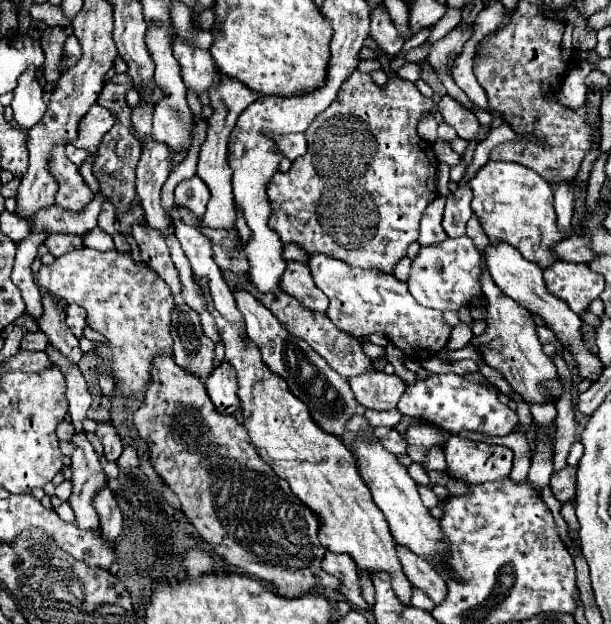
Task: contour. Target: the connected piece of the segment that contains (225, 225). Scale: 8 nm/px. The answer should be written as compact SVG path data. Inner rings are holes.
M223 77L223 83L219 89L209 93L211 97L211 107L215 109L213 117L209 117L209 129L207 129L207 139L201 147L199 153L199 167L197 167L197 175L207 183L209 191L211 191L211 201L207 205L207 211L203 215L203 223L207 227L215 227L215 229L225 229L225 231L235 231L235 221L237 221L237 207L235 207L235 199L233 199L233 191L231 191L231 167L227 161L227 143L229 143L229 135L231 129L237 123L237 117L243 113L243 109L247 105L251 105L257 99L257 93L253 93L251 89L247 89L243 83Z

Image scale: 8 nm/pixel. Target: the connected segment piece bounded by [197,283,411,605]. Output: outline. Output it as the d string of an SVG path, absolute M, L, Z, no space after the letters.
M197 283L201 295L205 299L207 311L213 315L217 331L225 345L225 359L237 369L239 381L239 399L243 411L243 425L259 451L259 457L269 463L279 477L287 479L291 491L315 511L321 519L319 541L329 551L335 553L349 553L357 569L367 573L387 571L391 575L391 585L395 595L409 605L411 599L411 583L405 577L399 557L397 557L397 543L387 527L387 521L379 507L371 499L369 487L363 483L355 457L351 451L335 439L335 435L319 429L315 421L311 421L311 413L307 405L301 403L299 397L291 395L285 379L279 379L271 369L265 367L263 357L259 355L259 347L251 343L245 323L231 323L223 319L215 307L211 307L211 297L207 295L207 283Z

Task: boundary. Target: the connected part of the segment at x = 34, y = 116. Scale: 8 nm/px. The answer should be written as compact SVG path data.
M29 67L19 77L17 89L13 91L13 119L25 130L30 130L39 123L47 111L47 104L43 101L43 87L39 85L35 71L35 67Z

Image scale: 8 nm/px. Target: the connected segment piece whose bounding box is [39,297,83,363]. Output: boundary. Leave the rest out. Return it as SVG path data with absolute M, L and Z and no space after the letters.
M43 297L43 317L39 319L39 327L43 333L47 333L49 343L59 349L69 361L79 363L83 357L83 351L79 347L79 339L71 333L71 329L65 323L65 309L59 301L53 297Z

